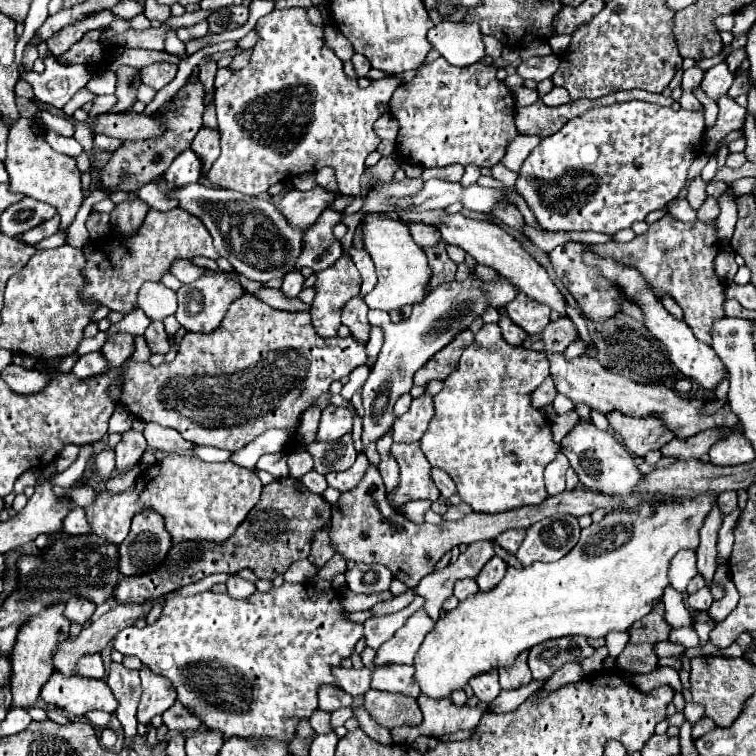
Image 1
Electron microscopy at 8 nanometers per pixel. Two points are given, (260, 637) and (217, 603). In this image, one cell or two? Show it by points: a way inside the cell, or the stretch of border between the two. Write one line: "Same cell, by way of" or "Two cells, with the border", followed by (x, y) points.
Same cell, by way of (259, 641)

